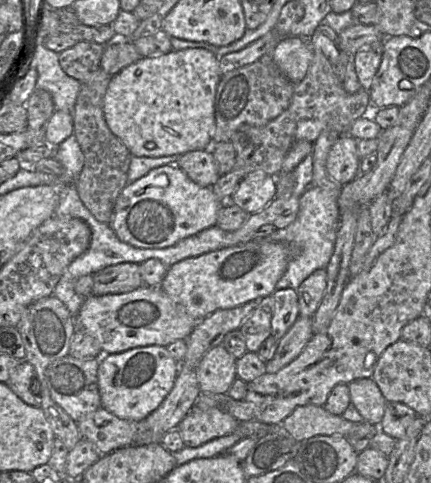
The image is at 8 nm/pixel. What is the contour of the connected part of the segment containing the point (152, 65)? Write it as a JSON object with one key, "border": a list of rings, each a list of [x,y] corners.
{"border":[[[203,48],[142,57],[112,76],[103,98],[105,120],[132,156],[161,157],[209,149],[220,79],[220,59]]]}

